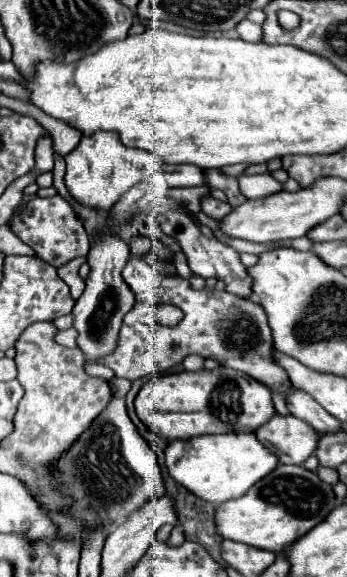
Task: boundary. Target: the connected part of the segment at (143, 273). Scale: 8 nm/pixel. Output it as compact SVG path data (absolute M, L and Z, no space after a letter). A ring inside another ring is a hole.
M142 235L134 237L130 243L130 249L134 257L126 263L122 271L122 279L132 289L136 301L142 301L142 303L136 303L126 313L122 331L118 337L118 347L114 353L110 353L100 361L102 365L110 367L116 373L116 377L134 381L134 379L152 375L156 371L166 371L172 365L182 363L184 357L188 355L200 355L204 359L216 359L224 367L242 371L254 377L256 381L268 385L272 391L282 393L284 397L288 395L290 379L286 371L272 361L272 333L270 333L264 309L258 303L250 299L240 299L226 291L216 291L216 289L196 291L182 277L160 275L140 255L148 251L156 253L158 249L158 255L168 259L170 249L152 243L148 237L142 237ZM158 305L176 305L178 309L182 309L184 319L174 327L160 325L152 317L152 309Z

